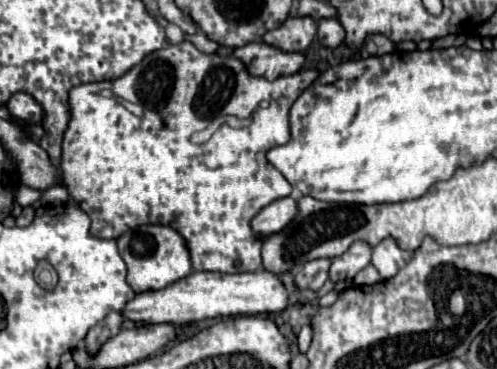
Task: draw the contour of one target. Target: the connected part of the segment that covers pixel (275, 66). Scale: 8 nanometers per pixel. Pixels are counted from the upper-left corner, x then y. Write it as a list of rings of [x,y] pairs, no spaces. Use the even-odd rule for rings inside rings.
[[[252,42],[242,48],[234,48],[232,56],[244,62],[250,76],[262,76],[276,80],[280,74],[294,74],[304,68],[304,56],[298,52],[282,52],[264,42]]]

